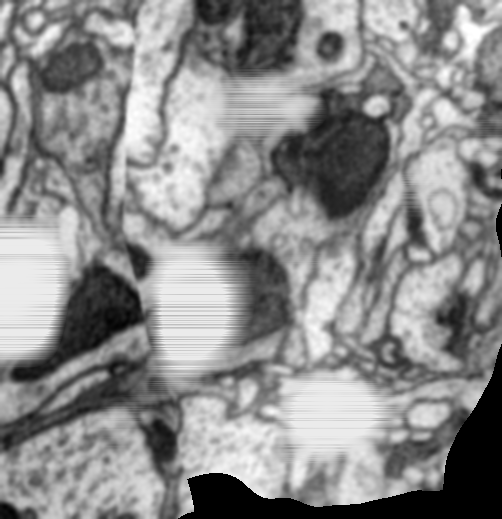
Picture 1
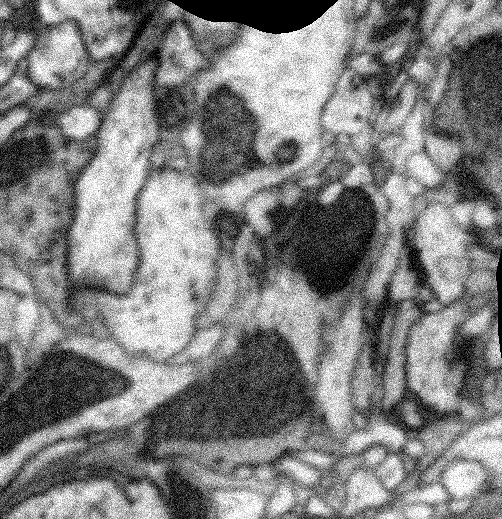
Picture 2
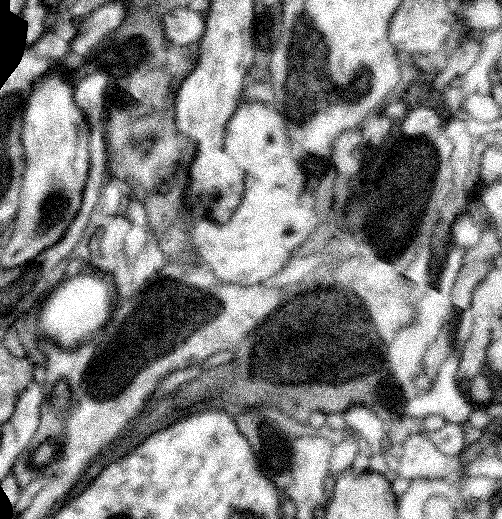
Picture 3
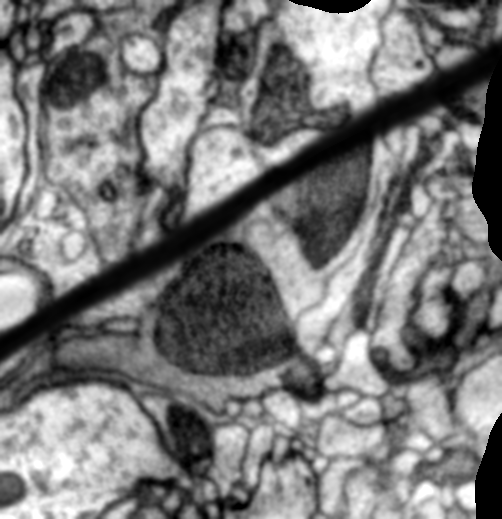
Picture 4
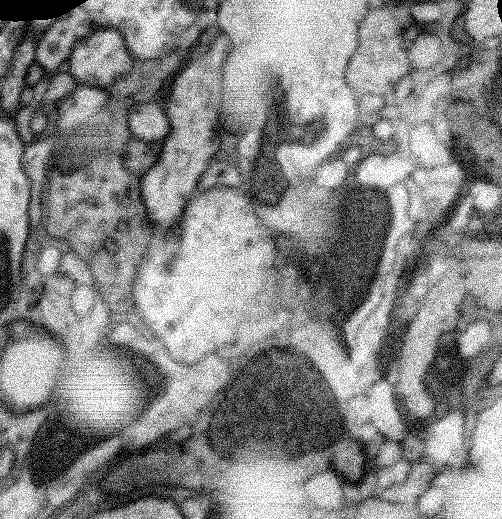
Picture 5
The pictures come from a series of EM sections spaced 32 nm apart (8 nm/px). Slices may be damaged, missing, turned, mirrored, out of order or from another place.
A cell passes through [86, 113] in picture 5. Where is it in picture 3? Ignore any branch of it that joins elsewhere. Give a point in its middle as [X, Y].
[107, 20]

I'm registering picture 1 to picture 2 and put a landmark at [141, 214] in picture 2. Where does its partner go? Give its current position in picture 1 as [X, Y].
[169, 98]

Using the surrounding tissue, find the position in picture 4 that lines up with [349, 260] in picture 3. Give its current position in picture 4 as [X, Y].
[256, 218]

